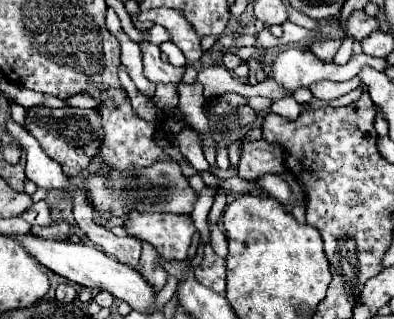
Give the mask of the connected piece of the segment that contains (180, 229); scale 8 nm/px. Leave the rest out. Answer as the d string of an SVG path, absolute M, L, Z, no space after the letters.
M132 211L124 223L128 235L136 235L154 245L166 261L188 261L188 251L196 227L192 215L138 213Z

